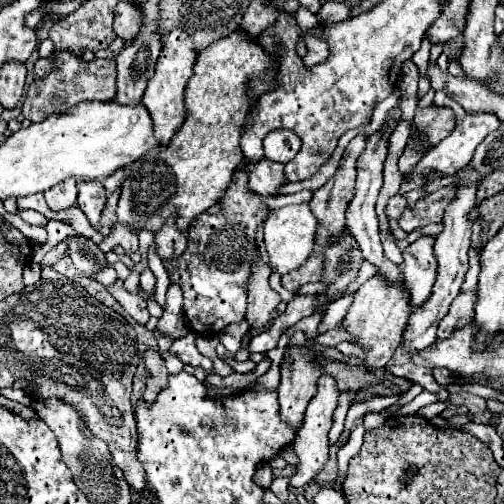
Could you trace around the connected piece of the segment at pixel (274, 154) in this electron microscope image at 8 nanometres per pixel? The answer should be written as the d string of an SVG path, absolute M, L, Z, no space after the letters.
M272 130L264 138L266 158L272 162L290 162L300 150L300 138L292 130Z

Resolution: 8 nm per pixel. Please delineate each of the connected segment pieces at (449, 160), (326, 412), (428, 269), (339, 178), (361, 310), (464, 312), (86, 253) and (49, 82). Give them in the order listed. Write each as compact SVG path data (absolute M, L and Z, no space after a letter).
M445 90L436 91L434 103L436 105L447 105L449 108L452 108L456 116L456 128L454 128L454 132L452 132L448 138L440 140L432 150L428 150L428 152L420 158L420 162L414 166L412 172L404 174L404 180L402 180L402 184L400 184L398 194L396 194L394 198L390 198L390 202L386 204L386 216L388 216L388 218L400 218L400 214L402 214L404 208L406 208L406 198L404 198L404 194L406 194L408 190L416 190L416 188L424 186L424 182L428 182L428 176L430 176L430 174L452 176L452 174L456 174L460 168L468 166L468 162L472 160L472 154L474 154L476 146L478 146L492 130L496 130L496 128L500 126L500 120L498 120L494 114L488 114L488 112L470 114L470 112L466 112L464 108L460 108L460 105L447 95Z
M322 374L318 378L318 392L310 400L308 410L304 414L304 424L296 432L296 440L294 440L294 450L300 460L296 474L290 478L290 486L294 486L294 488L302 488L304 484L308 484L322 470L322 466L328 462L328 432L332 428L332 414L338 406L338 394L340 392L336 388L336 380L330 374Z
M420 236L408 248L402 250L404 270L402 280L410 294L412 306L422 306L432 294L432 284L436 278L436 258L434 258L434 236Z
M358 134L356 138L350 140L350 144L346 146L344 154L342 154L342 160L340 160L340 166L336 170L336 174L320 188L314 192L314 198L310 200L310 210L312 214L316 216L318 220L318 230L316 230L316 246L326 246L332 238L340 236L344 226L346 226L346 210L348 210L348 204L352 202L354 198L354 182L356 182L356 158L360 156L360 152L364 150L364 142L366 142L366 136L364 134Z
M376 274L356 290L354 302L348 308L342 326L346 332L352 334L352 340L366 350L366 368L384 368L402 342L402 332L408 324L408 318L410 304L408 298L404 298L404 290L400 290L400 282L396 282L396 286L388 286L388 282L384 282L384 278Z
M468 290L468 292L460 292L454 302L450 304L450 312L444 316L444 320L438 326L438 338L444 340L448 338L454 330L462 328L464 324L472 322L472 314L474 314L474 302L476 302L476 290Z
M72 236L68 238L68 248L70 248L70 256L72 262L78 270L82 270L84 274L88 274L92 278L94 272L102 270L104 266L100 266L102 262L102 252L98 248L98 244L94 244L92 240L86 240L82 236Z
M58 50L52 56L52 74L48 74L48 78L34 78L34 82L30 84L26 98L24 98L24 108L22 108L22 116L28 118L30 122L40 122L50 114L66 112L70 106L84 102L84 100L112 100L116 96L116 64L114 60L90 60L84 62L82 58L76 58L72 54L72 50Z

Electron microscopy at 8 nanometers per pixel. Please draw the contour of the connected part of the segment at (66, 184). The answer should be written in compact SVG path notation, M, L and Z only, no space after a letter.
M66 178L64 182L52 186L52 190L44 192L44 198L50 210L68 210L76 206L76 196L78 196L78 190L76 190L74 178Z

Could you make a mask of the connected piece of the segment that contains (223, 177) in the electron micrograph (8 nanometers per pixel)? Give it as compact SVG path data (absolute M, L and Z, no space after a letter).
M236 30L236 32L228 34L228 38L220 38L220 40L212 42L212 46L208 46L208 50L202 50L202 52L198 54L198 62L196 62L196 66L194 66L194 76L190 78L190 82L188 82L188 86L186 86L186 104L188 104L186 122L184 122L184 126L174 134L174 138L170 140L170 144L168 144L166 148L154 148L152 152L144 154L140 160L136 160L136 162L132 164L132 174L130 174L130 178L122 184L122 194L120 194L118 208L116 208L118 222L132 226L136 232L138 232L140 228L148 228L148 230L156 232L156 230L162 228L162 224L166 222L168 216L178 214L178 220L176 220L178 228L180 228L180 230L188 230L188 226L192 224L192 220L194 220L198 214L206 212L210 206L214 206L214 204L224 196L224 192L226 192L228 186L230 186L230 180L232 180L234 170L242 164L240 130L244 130L244 122L248 122L248 114L250 114L250 110L252 110L252 100L256 100L264 90L272 90L272 86L276 86L276 82L272 82L272 74L268 74L270 68L272 68L272 58L268 58L268 54L264 54L264 48L260 46L258 38L252 38L252 36L244 34L242 30Z

